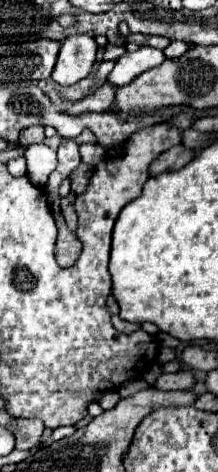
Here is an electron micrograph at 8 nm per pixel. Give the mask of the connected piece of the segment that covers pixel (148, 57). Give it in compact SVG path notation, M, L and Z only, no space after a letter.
M149 45L139 47L133 53L125 53L121 59L117 59L113 71L109 73L109 83L113 83L115 87L127 85L129 81L133 81L139 73L157 67L165 61L165 53L163 49L155 49Z

